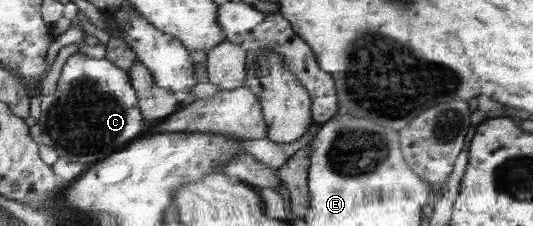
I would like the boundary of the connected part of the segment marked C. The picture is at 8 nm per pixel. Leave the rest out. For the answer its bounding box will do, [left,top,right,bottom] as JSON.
[37,52,147,167]

